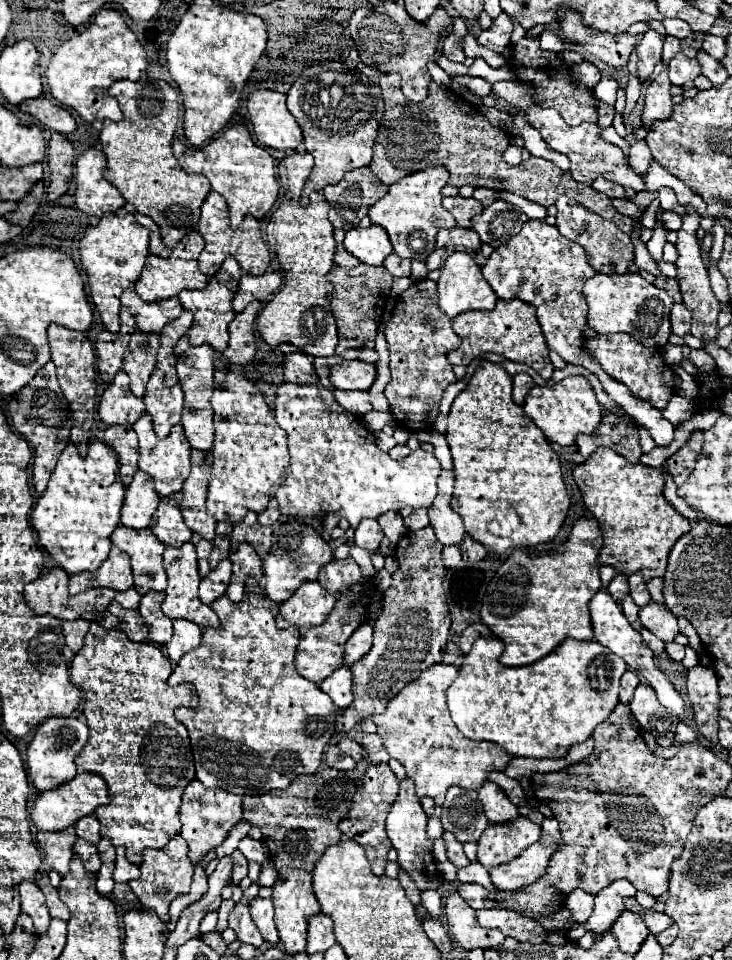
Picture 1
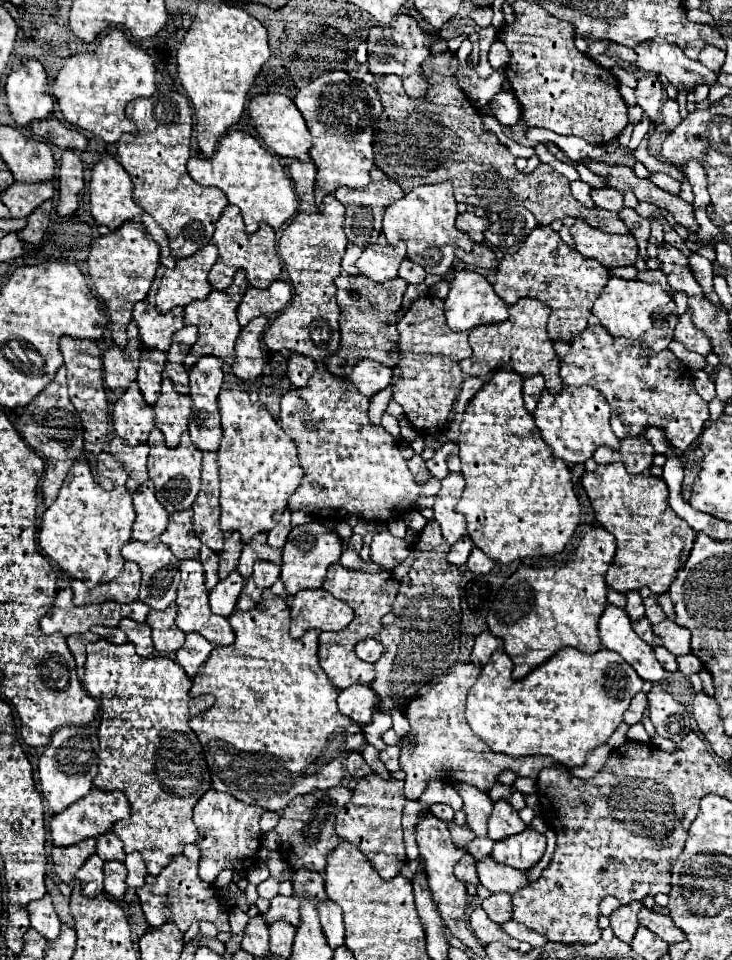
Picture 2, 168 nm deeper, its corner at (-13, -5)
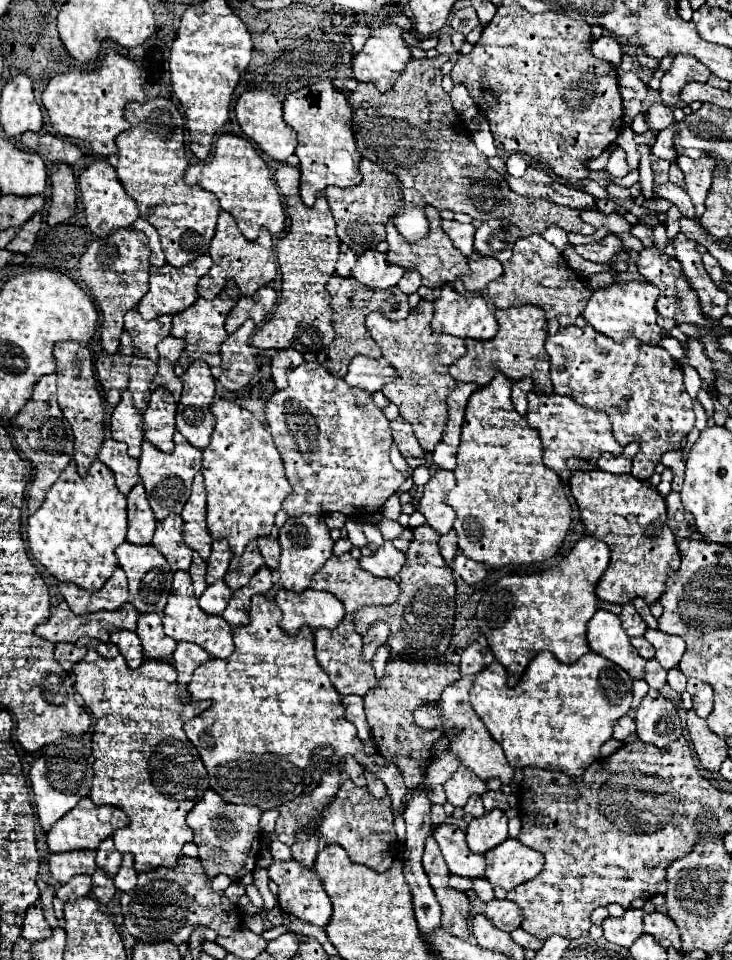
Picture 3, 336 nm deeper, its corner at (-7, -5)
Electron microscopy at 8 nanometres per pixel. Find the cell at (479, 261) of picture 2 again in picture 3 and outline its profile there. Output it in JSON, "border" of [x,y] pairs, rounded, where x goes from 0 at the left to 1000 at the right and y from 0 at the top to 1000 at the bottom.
{"border":[[[661,268],[661,270],[653,270],[653,272],[639,272],[639,276],[642,276],[642,286],[631,290],[634,299],[639,303],[664,301],[664,297],[669,293],[675,293],[678,289],[683,289],[683,284],[686,284],[683,272],[678,272],[672,268]]]}

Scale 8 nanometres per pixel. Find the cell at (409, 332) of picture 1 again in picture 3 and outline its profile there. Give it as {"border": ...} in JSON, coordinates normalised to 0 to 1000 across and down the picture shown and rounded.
{"border":[[[577,311],[571,320],[560,324],[555,332],[546,334],[533,334],[519,326],[505,326],[500,330],[500,341],[505,349],[514,353],[514,357],[519,359],[522,372],[530,378],[536,378],[544,391],[536,399],[525,401],[522,409],[530,414],[533,420],[538,420],[546,426],[546,432],[563,443],[566,453],[582,472],[590,472],[596,461],[604,459],[607,441],[612,432],[609,414],[623,403],[623,397],[612,391],[615,378],[620,378],[637,368],[634,353],[596,347],[587,341],[590,322],[593,316]]]}

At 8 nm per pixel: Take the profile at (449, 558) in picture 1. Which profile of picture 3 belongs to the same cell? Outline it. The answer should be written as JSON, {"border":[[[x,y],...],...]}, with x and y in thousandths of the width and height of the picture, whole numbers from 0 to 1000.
{"border":[[[620,551],[615,555],[609,555],[609,557],[601,559],[601,576],[604,576],[604,580],[612,586],[623,580],[623,576],[626,576],[626,557],[623,557]]]}

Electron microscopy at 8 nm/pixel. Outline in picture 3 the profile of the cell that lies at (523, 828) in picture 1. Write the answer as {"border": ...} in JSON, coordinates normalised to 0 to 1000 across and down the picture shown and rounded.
{"border":[[[694,872],[689,878],[678,880],[678,884],[669,884],[661,891],[667,895],[664,916],[675,924],[689,924],[691,928],[732,914],[743,901],[740,889],[716,882],[708,874],[699,872]]]}

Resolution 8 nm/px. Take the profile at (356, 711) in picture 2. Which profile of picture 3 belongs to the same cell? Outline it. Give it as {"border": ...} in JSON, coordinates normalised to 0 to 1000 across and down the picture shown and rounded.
{"border":[[[475,724],[467,728],[467,734],[473,739],[473,749],[481,751],[489,759],[489,768],[495,772],[503,772],[505,770],[505,757],[503,757],[503,751],[500,751],[500,745],[497,745],[497,730],[492,724]]]}

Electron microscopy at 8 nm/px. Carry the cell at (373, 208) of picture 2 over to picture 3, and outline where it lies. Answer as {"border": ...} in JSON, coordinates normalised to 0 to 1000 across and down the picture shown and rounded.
{"border":[[[495,166],[492,170],[492,180],[495,180],[495,191],[478,197],[462,197],[462,195],[448,195],[445,207],[451,211],[451,218],[456,222],[459,234],[462,234],[462,247],[467,253],[473,253],[481,261],[495,264],[500,259],[511,259],[514,253],[527,249],[525,234],[536,222],[546,216],[549,201],[544,197],[541,184],[530,182],[525,176],[511,172],[503,166]]]}

